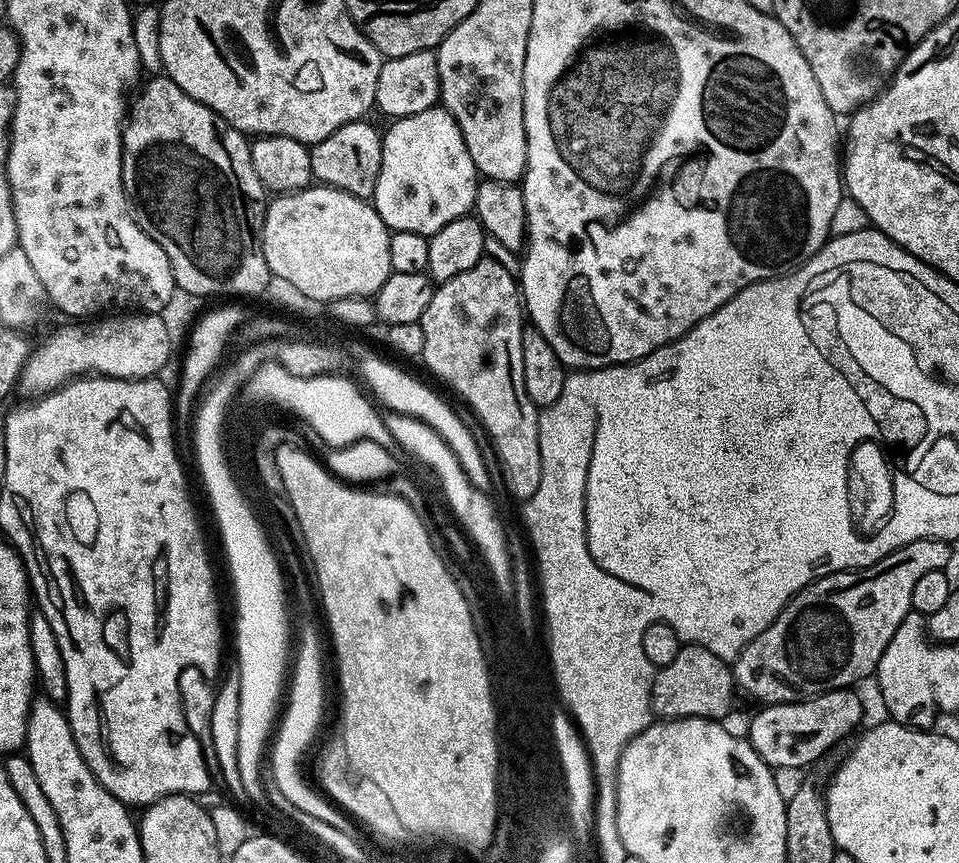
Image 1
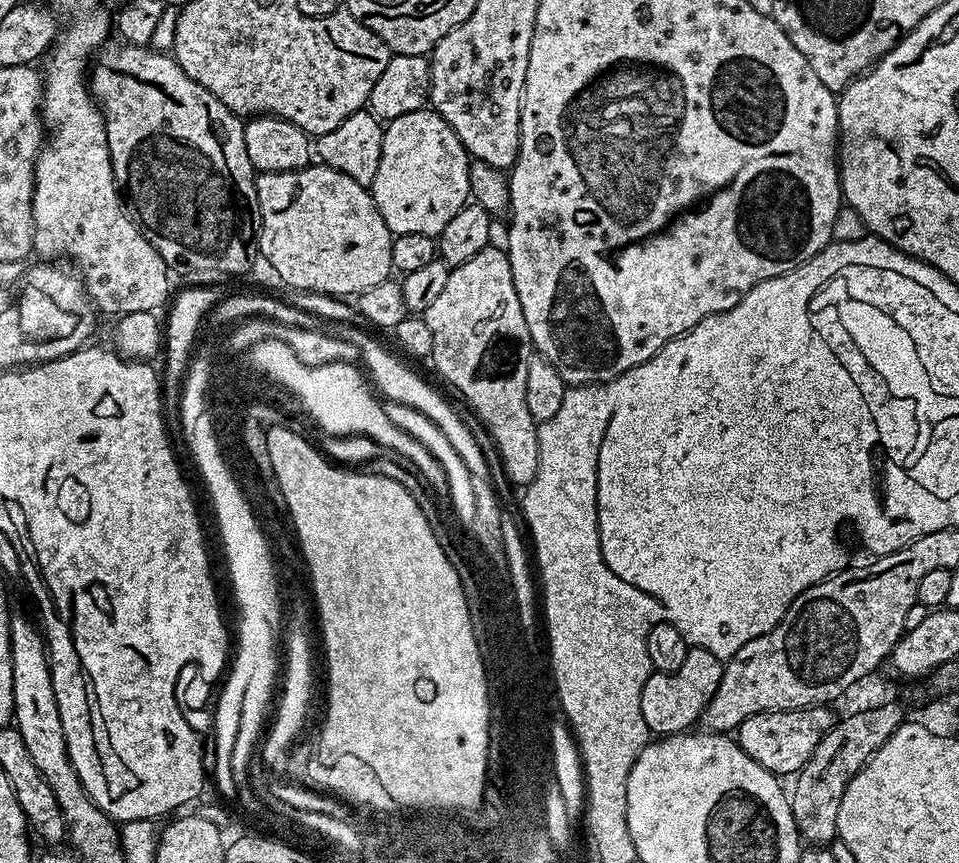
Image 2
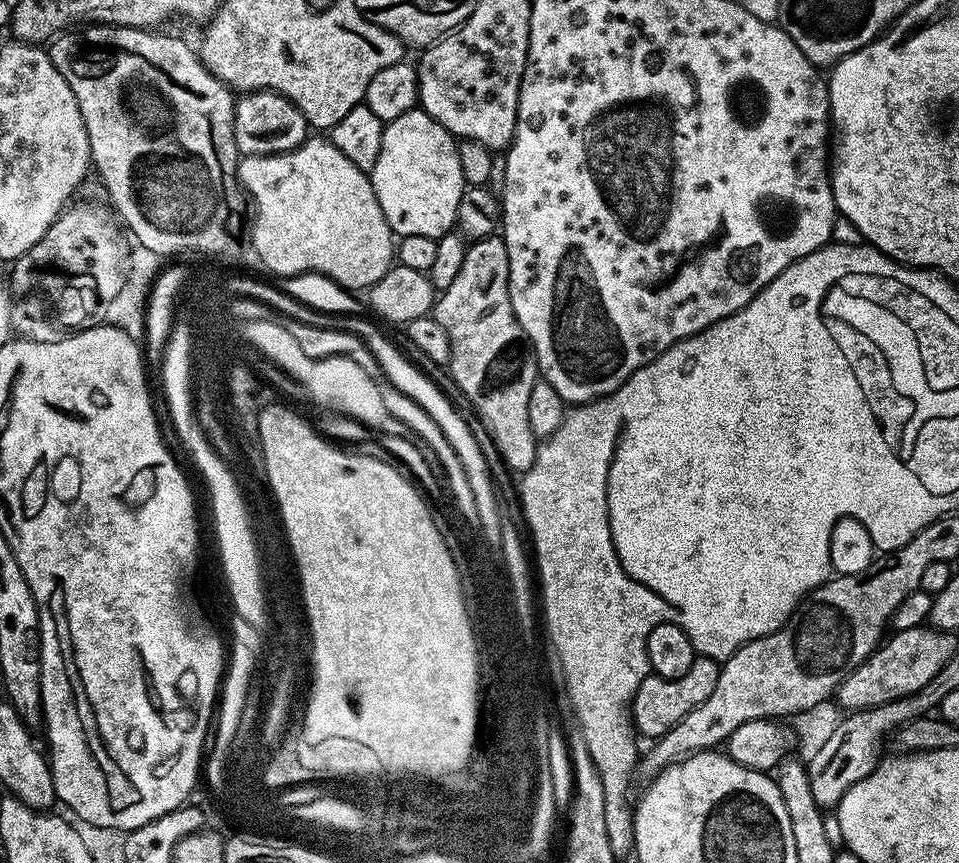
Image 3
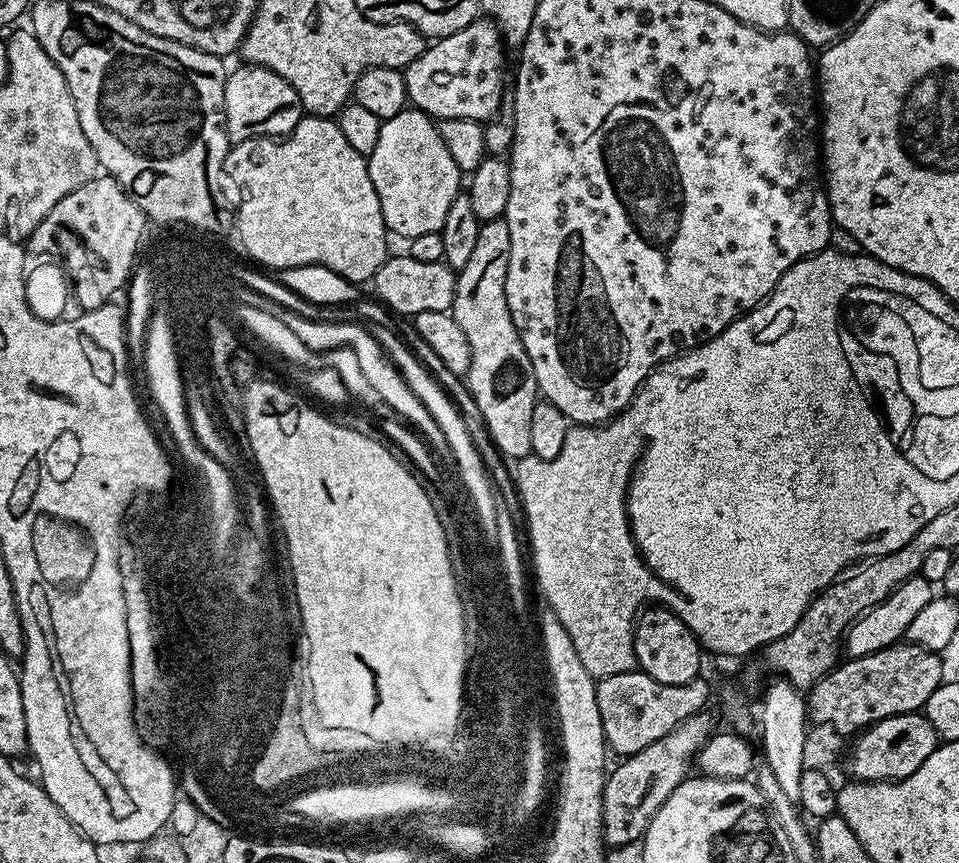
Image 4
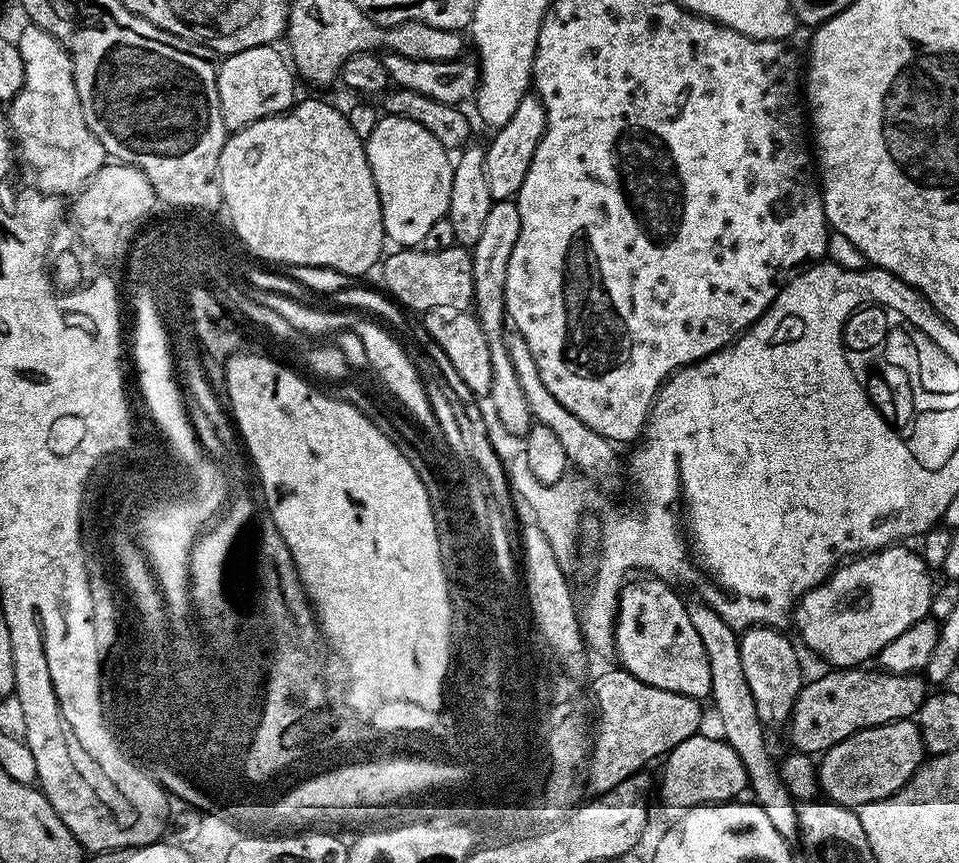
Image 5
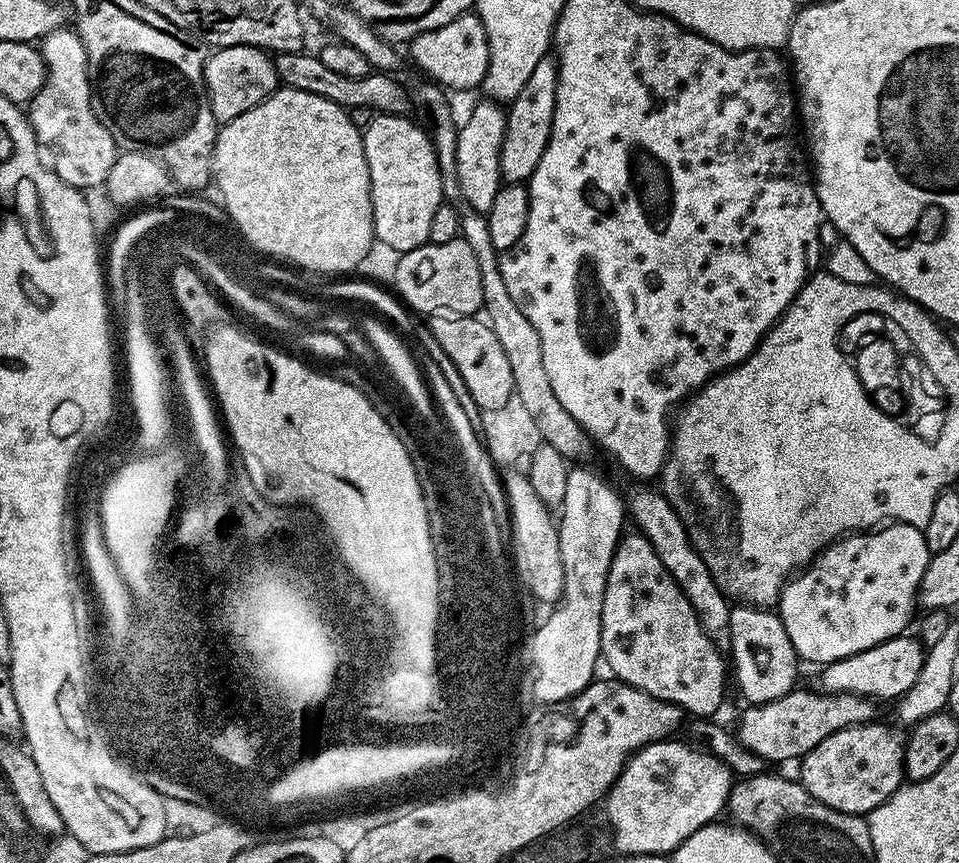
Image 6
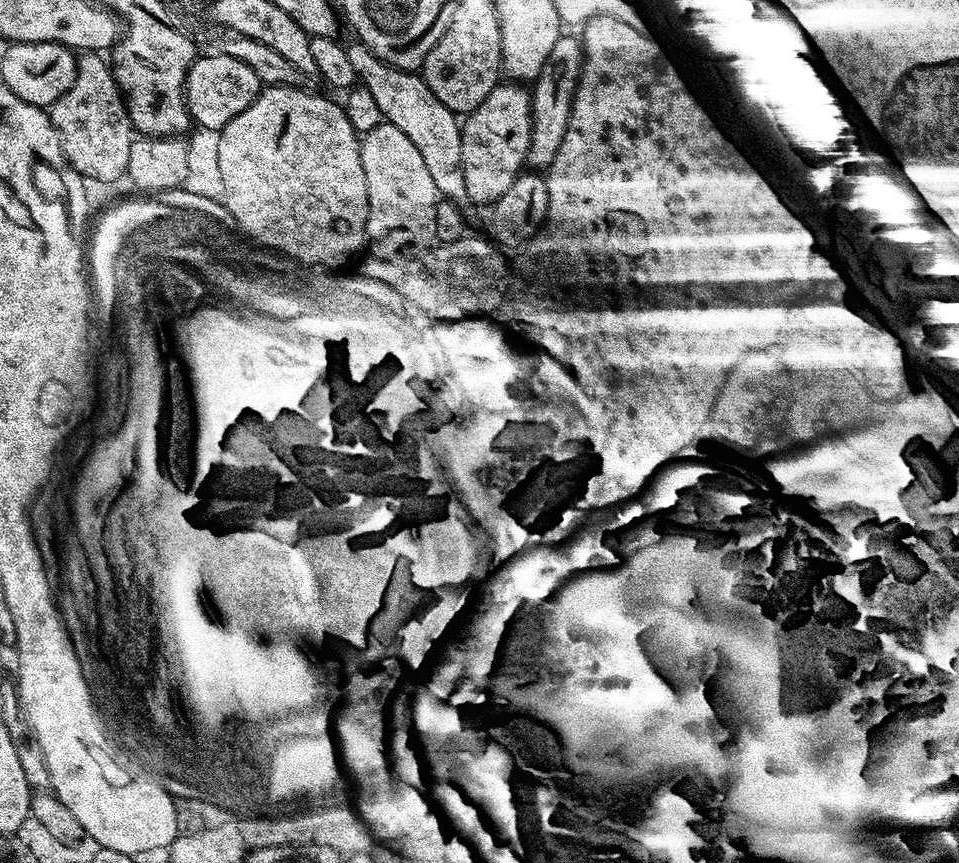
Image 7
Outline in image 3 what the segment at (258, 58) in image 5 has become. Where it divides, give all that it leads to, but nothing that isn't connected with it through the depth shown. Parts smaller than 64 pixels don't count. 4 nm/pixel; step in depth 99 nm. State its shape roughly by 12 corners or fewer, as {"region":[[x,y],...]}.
{"region":[[277,92],[236,100],[241,157],[292,152],[308,119]]}

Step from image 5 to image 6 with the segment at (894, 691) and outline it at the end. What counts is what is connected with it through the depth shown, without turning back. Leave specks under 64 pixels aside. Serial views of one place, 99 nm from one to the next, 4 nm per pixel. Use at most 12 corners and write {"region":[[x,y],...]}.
{"region":[[852,692],[745,707],[738,739],[764,762],[796,762],[830,734],[873,723]]}

